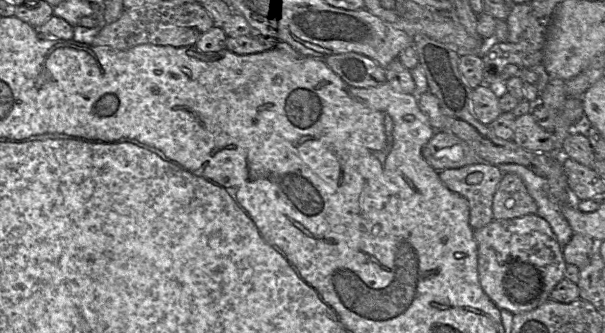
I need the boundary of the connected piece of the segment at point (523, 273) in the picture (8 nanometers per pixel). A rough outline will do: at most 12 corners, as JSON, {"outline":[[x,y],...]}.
{"outline":[[537,214],[474,230],[481,287],[531,311],[565,278],[562,247]]}

